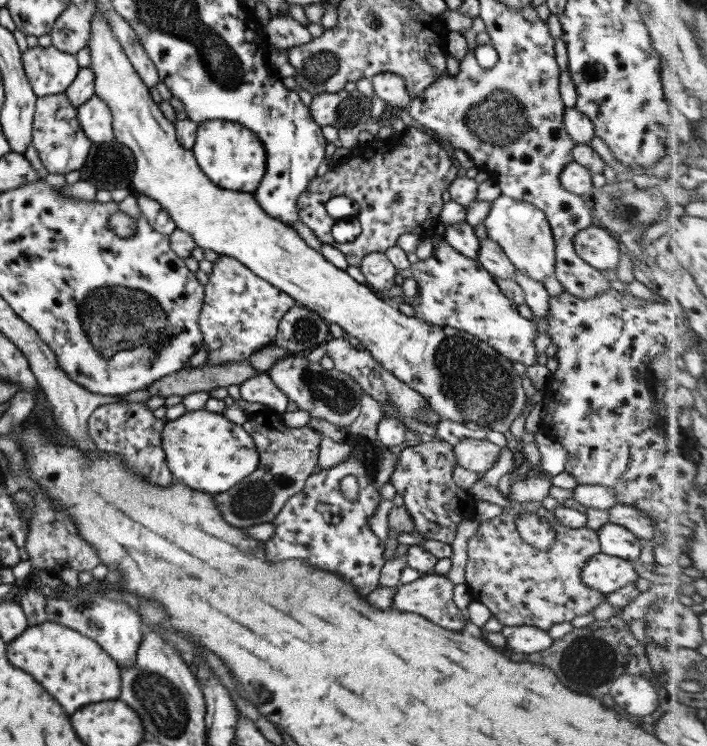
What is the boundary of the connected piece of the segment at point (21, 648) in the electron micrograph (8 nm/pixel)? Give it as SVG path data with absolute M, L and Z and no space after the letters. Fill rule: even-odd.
M54 621L29 626L12 642L7 644L10 664L32 674L66 710L76 712L90 702L110 700L120 694L118 664L85 634Z

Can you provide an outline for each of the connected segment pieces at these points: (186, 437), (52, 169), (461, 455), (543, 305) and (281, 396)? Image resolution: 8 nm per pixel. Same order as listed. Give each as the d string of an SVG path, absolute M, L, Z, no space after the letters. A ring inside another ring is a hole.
M209 407L186 411L180 418L166 421L162 429L162 448L174 480L206 494L218 494L230 490L230 487L250 476L258 468L260 461L252 436L243 429L243 425L232 422L223 414L212 412Z
M65 93L37 98L32 128L32 145L47 173L66 175L84 166L92 141L84 134L78 122L78 110L70 105Z
M464 439L460 444L452 446L452 449L456 455L457 465L477 472L478 475L490 470L502 452L502 447L488 439Z
M514 270L514 280L524 291L525 304L530 307L536 318L537 330L546 332L548 330L548 319L550 311L550 295L542 282L526 276L522 270Z
M268 373L245 380L241 385L241 399L266 405L273 412L283 414L288 408L288 395L274 384Z

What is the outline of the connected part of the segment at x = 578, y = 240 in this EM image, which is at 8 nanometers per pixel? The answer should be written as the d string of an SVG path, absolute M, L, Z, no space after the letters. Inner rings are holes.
M595 223L574 234L574 252L584 262L598 270L610 270L618 266L623 245L608 230Z

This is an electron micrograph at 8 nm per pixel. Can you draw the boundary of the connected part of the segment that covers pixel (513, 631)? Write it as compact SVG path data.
M503 626L502 632L508 645L514 652L534 654L550 648L553 639L546 630L534 626Z

